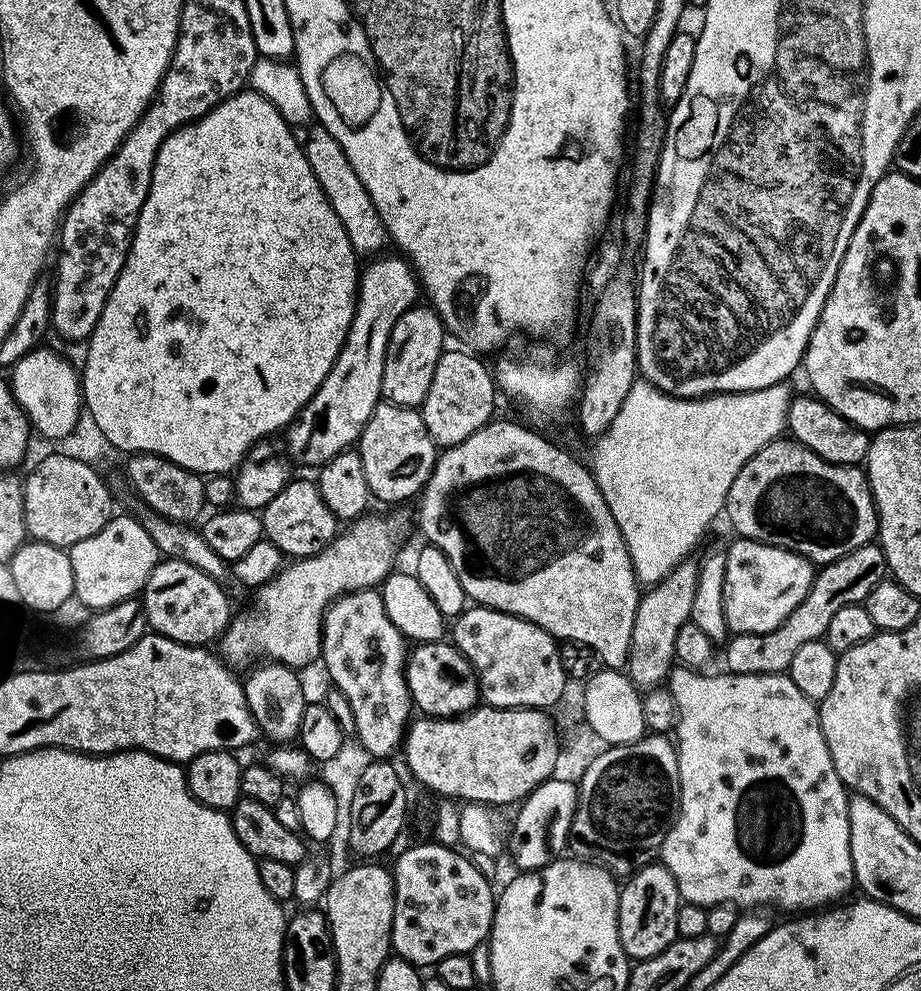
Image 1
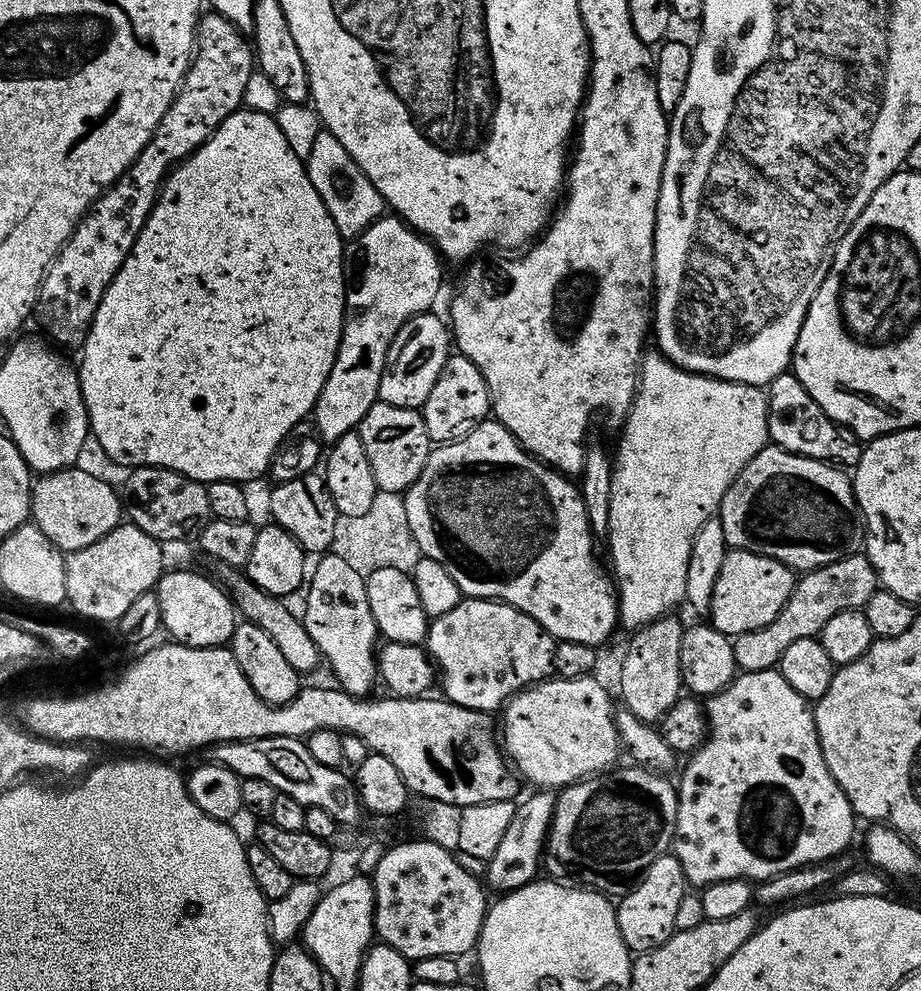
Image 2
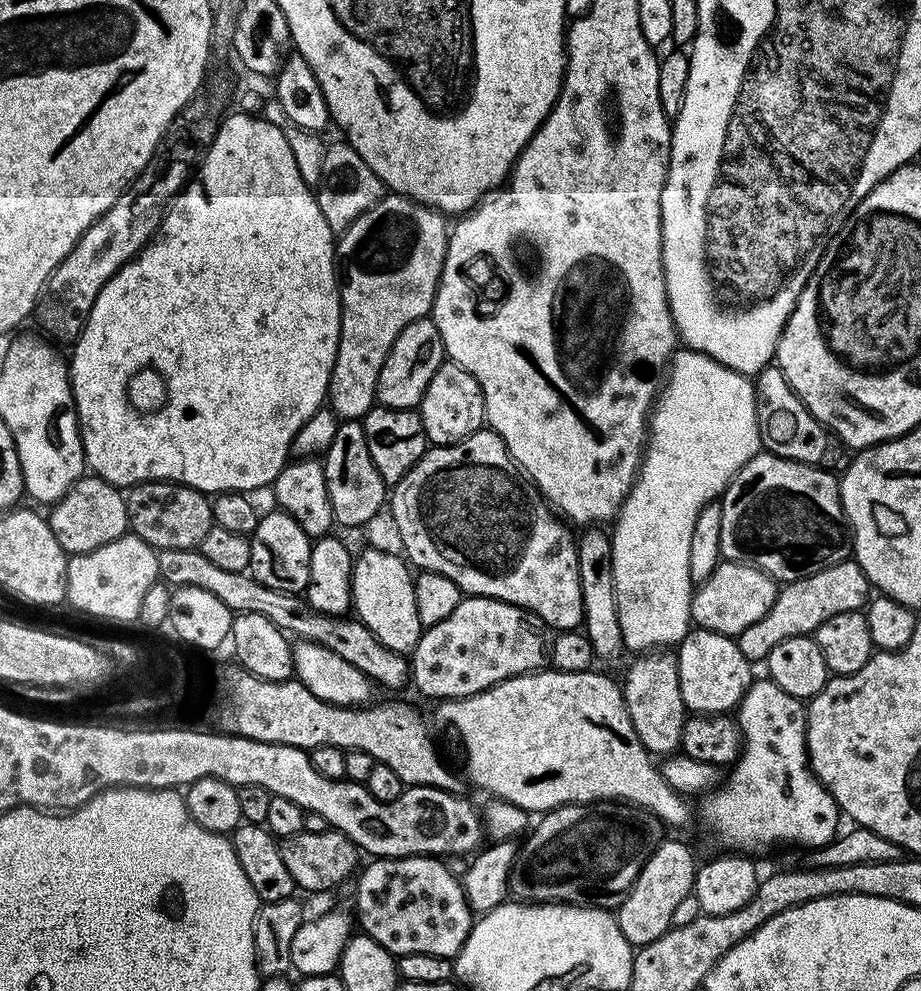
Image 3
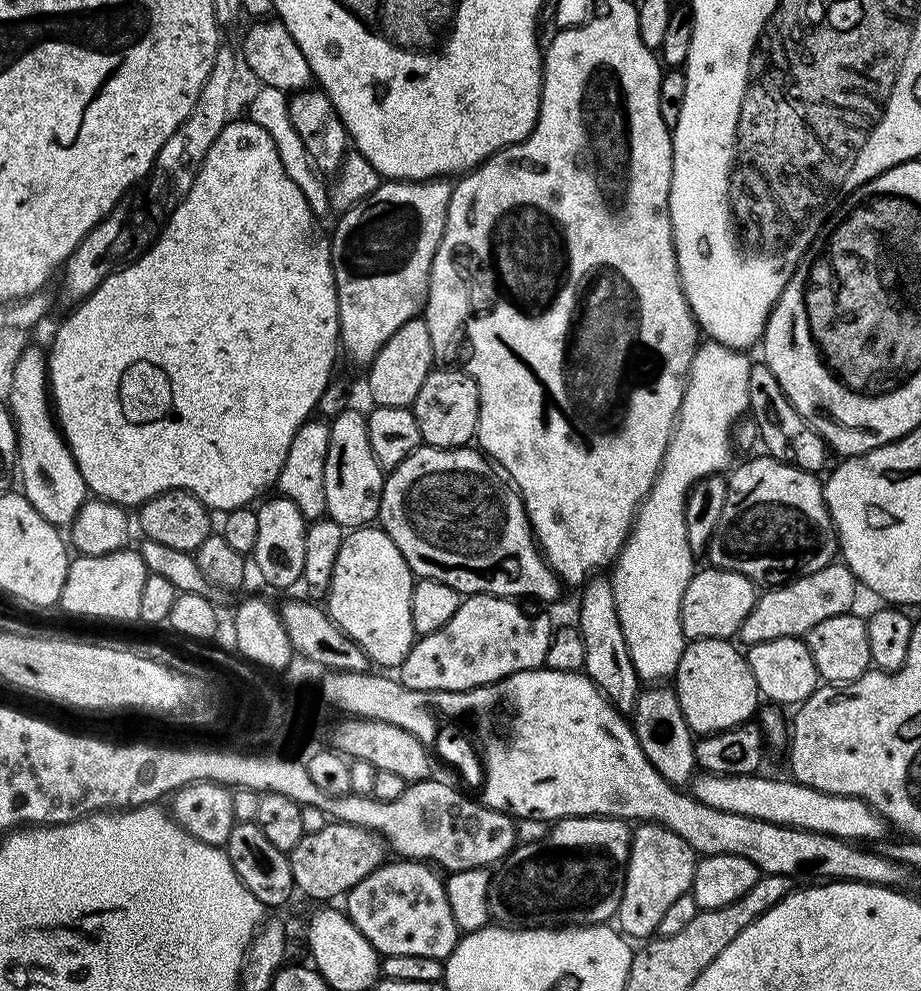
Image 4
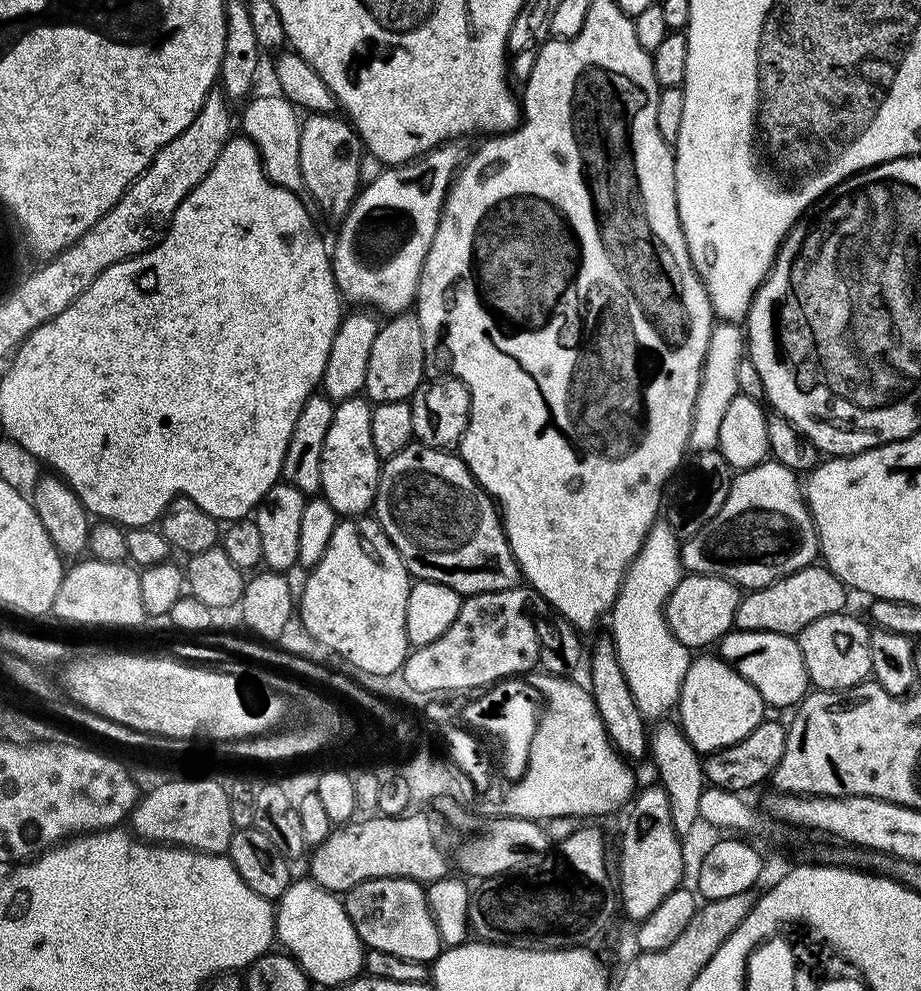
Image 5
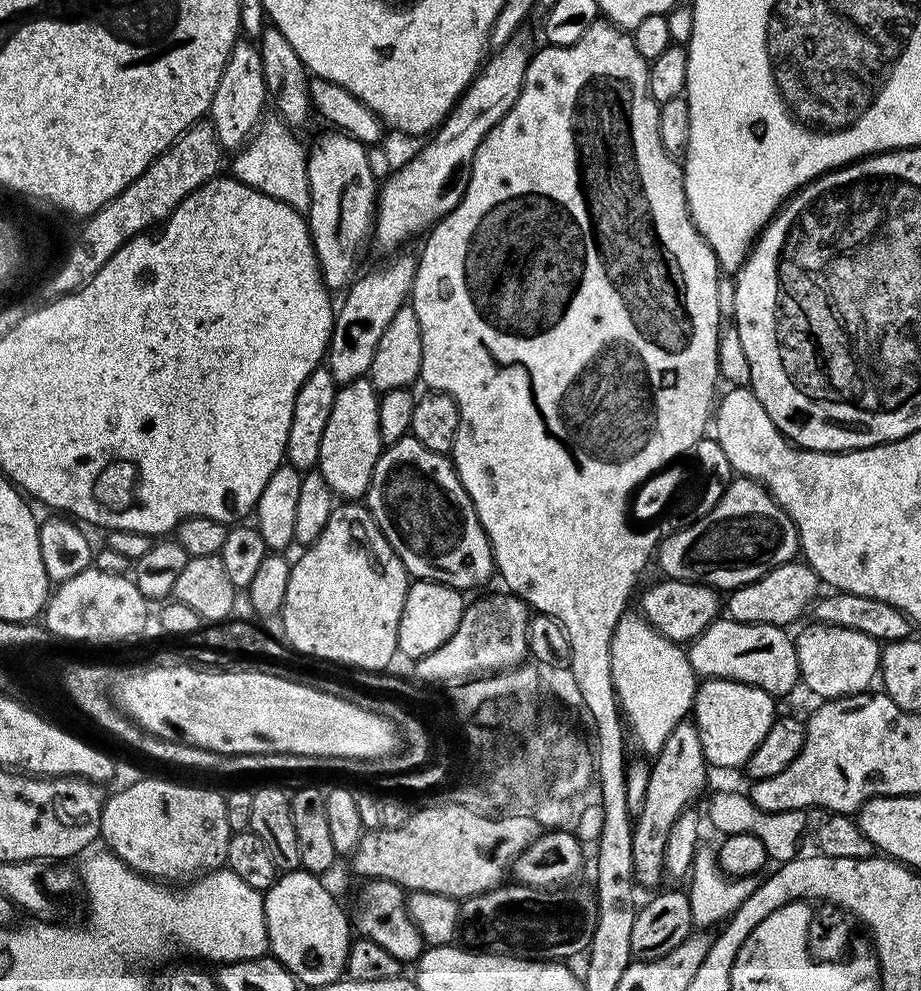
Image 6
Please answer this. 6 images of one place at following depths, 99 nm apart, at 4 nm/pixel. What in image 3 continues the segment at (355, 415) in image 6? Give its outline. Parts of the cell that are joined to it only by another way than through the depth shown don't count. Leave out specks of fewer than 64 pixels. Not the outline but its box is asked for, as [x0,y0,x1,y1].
[322,420,386,529]

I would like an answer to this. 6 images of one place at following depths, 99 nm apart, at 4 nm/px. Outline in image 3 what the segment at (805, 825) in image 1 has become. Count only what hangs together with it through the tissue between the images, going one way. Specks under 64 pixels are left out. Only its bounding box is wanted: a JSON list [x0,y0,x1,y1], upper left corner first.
[698,678,842,854]

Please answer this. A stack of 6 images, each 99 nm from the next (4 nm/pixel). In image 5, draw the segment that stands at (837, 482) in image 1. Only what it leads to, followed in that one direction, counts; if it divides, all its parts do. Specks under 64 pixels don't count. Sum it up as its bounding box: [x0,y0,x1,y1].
[680,458,819,590]

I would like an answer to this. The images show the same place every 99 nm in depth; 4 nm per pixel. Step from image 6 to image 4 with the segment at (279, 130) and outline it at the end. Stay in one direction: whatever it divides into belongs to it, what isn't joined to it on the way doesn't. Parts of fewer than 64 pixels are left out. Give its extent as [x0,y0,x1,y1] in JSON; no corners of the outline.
[247,86,334,222]

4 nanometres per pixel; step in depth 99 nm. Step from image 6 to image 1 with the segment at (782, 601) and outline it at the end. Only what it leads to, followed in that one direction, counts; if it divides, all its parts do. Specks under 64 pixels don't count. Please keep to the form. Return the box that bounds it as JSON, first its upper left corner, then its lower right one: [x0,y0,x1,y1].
[723,542,888,676]

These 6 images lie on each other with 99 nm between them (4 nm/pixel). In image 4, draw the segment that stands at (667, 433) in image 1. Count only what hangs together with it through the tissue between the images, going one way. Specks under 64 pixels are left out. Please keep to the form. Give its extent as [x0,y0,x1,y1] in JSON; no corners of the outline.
[610,340,753,682]

